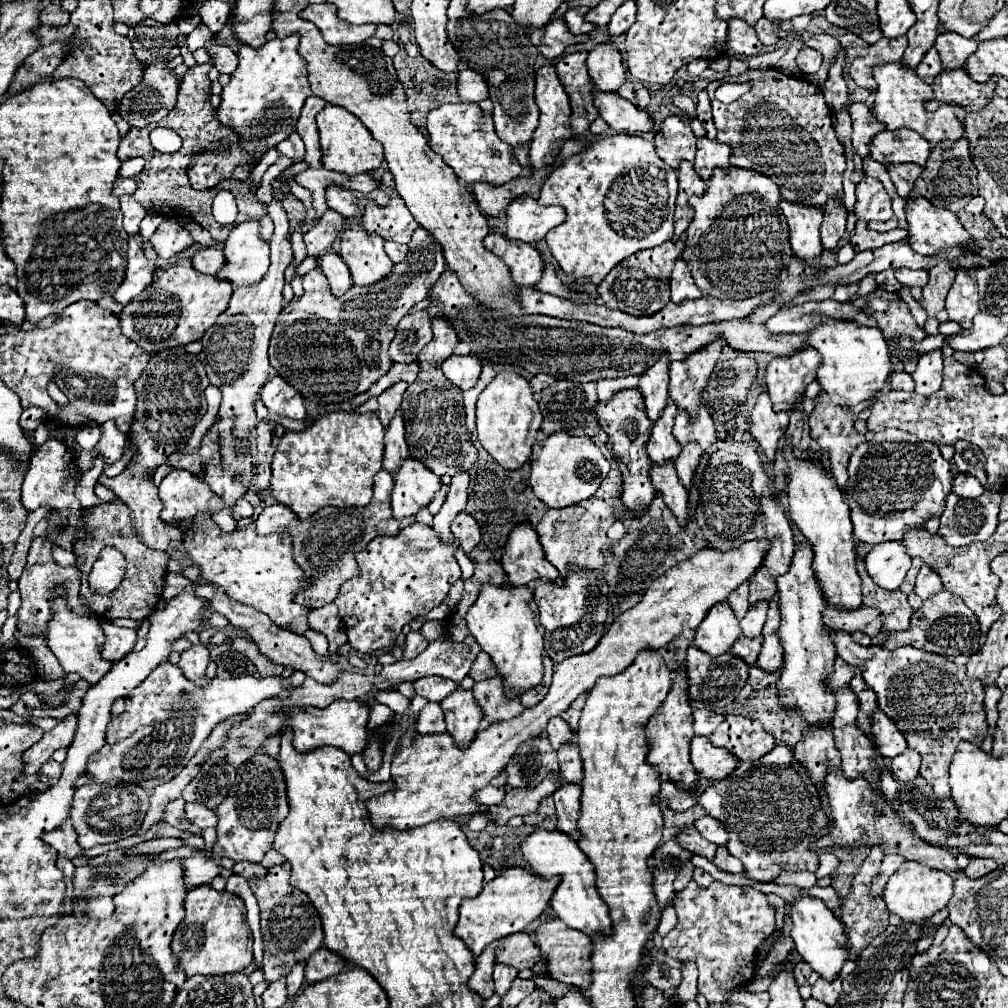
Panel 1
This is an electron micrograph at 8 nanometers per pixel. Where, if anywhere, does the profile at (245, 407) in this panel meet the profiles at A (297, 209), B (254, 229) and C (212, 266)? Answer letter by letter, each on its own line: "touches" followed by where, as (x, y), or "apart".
A: touches (286, 214)
B: touches (265, 272)
C: apart

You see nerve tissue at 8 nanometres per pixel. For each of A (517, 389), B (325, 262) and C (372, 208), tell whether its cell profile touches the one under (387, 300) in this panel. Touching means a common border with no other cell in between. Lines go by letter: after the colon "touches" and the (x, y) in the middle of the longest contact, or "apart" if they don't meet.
A: apart
B: touches (328, 283)
C: touches (412, 234)

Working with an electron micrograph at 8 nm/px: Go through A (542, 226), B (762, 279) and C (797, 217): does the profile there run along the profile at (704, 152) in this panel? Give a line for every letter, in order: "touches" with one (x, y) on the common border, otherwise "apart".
A: apart
B: touches (714, 167)
C: apart

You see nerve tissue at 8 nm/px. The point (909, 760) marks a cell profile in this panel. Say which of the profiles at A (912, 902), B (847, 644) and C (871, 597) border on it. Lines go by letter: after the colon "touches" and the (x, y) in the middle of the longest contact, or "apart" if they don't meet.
A: apart
B: touches (920, 756)
C: apart

